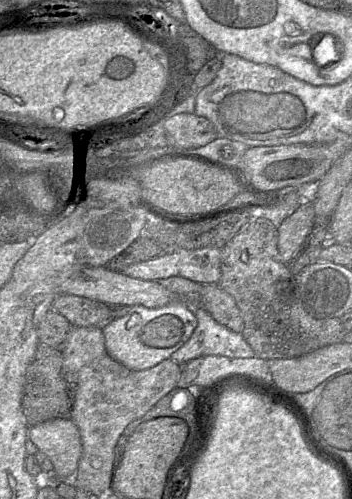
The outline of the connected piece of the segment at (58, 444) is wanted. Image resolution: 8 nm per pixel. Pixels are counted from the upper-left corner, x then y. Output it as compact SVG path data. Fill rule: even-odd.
M52 419L28 428L28 436L53 463L53 474L62 482L72 482L81 458L78 427L71 419Z

